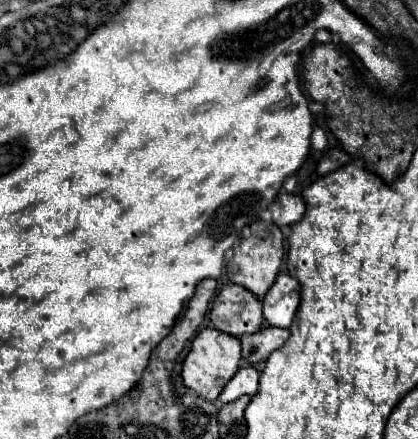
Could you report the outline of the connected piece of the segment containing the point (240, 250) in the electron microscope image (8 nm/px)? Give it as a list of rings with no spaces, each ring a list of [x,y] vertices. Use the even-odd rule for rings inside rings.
[[[259,220],[255,224],[251,224],[251,236],[245,238],[235,248],[233,258],[227,262],[227,276],[233,284],[241,284],[243,288],[249,288],[259,300],[263,300],[279,274],[279,268],[283,264],[283,256],[285,256],[285,246],[283,246],[281,230],[273,224]]]

